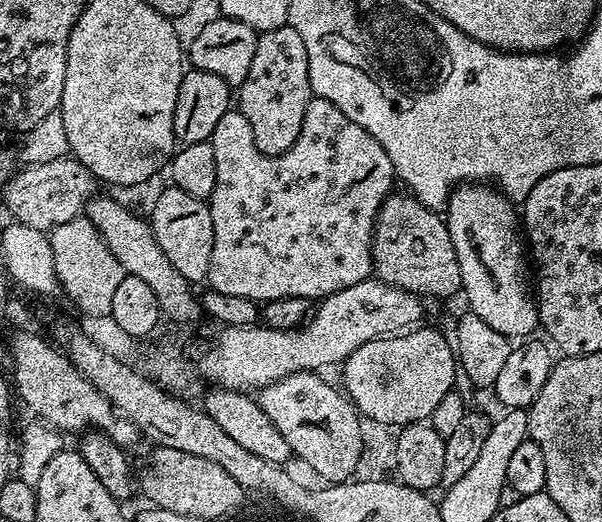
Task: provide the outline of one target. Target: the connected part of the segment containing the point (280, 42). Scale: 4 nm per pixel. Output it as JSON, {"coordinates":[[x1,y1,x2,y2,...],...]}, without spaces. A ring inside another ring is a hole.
{"coordinates":[[289,25,261,32,248,77,244,77,241,87,237,88,236,107,244,117,248,117,256,149,260,149,262,155,282,155,296,145,311,98,308,49,304,49,300,33]]}

